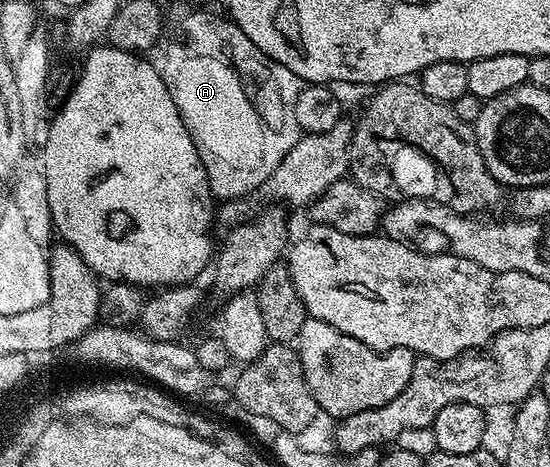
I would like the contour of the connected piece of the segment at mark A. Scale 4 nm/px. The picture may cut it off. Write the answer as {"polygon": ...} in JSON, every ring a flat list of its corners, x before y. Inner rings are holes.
{"polygon":[[185,59,185,63,173,63,173,67,163,67,165,84,171,93,171,101,175,101,175,109,179,109,179,117,183,125,187,125,187,133,191,133,191,141,195,141,195,149,201,158,203,169,209,178,209,190,221,201,237,201,240,195,253,191,265,182,265,167,261,167,261,123,257,123,259,113,249,111,249,103,245,103,245,95,241,95,241,87,237,87,237,79,221,67,221,63,213,63,213,59]]}

